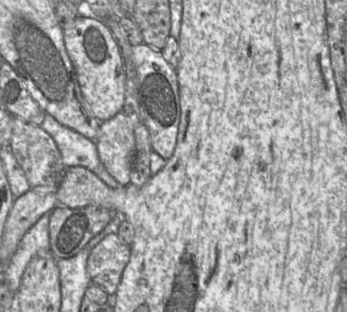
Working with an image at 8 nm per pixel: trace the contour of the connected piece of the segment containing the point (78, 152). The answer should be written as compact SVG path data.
M50 115L45 116L40 127L54 139L67 168L84 167L93 172L109 187L122 187L100 161L95 141L60 124Z

